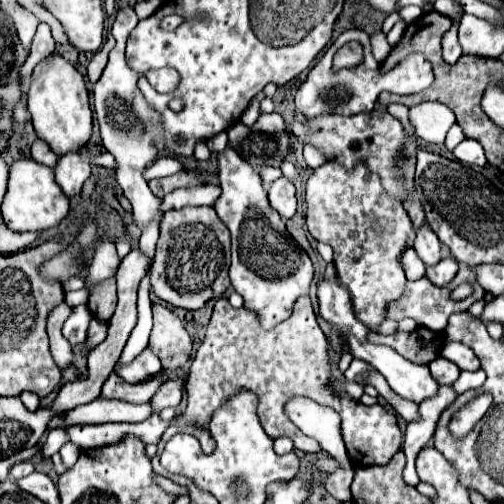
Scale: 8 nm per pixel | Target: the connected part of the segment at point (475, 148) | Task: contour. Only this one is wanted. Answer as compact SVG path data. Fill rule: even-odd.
M464 139L456 149L454 149L454 155L460 163L464 165L478 165L478 167L484 167L486 165L486 157L484 157L484 149L478 141L474 139Z

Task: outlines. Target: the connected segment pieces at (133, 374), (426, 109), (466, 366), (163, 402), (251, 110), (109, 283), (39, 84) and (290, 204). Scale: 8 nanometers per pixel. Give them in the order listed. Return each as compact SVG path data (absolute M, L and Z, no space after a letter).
M144 349L130 365L124 365L118 369L118 375L128 383L142 383L162 371L160 359L150 351Z
M424 101L410 109L410 123L420 139L428 143L444 143L448 129L456 123L456 117L444 103Z
M444 343L440 349L440 355L456 363L462 371L476 371L480 369L480 361L476 359L474 351L462 343Z
M172 379L160 385L160 391L156 391L156 395L150 399L152 407L156 407L154 413L160 413L164 407L178 407L182 399L182 381L180 379Z
M258 93L258 95L252 99L252 103L248 105L248 109L246 109L244 115L242 115L242 123L244 123L244 125L250 127L250 125L256 123L256 119L260 117L260 107L258 107L258 105L260 105L262 99L264 99L264 93Z
M114 277L90 289L88 309L100 321L108 321L114 315L114 309L116 309L116 279Z
M50 55L40 65L36 65L28 91L28 111L32 115L36 135L44 139L44 141L36 139L32 143L32 159L50 169L56 167L58 157L70 151L78 153L80 149L84 149L92 135L92 111L88 105L84 77L76 71L74 65L70 65L60 55Z
M286 177L276 179L270 189L268 189L268 199L270 205L284 217L290 219L296 213L296 195L294 195L294 185Z

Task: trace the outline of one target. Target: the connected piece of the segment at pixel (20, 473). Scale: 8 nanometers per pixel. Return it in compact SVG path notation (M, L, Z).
M22 461L22 463L16 463L12 469L10 469L10 479L20 479L20 477L26 477L34 471L34 465L30 461Z

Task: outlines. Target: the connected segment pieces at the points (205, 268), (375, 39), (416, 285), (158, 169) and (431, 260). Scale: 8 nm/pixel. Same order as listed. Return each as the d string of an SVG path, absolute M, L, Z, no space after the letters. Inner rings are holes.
M182 207L178 211L166 211L160 223L160 239L156 247L156 259L152 265L152 289L158 299L182 307L200 309L206 301L218 299L228 287L228 251L230 251L230 231L224 227L214 207Z
M379 31L370 37L370 43L374 58L379 63L382 63L388 57L392 49L386 39L386 35Z
M462 265L460 271L456 273L454 281L450 281L450 283L446 285L446 289L432 285L426 277L416 279L416 281L408 281L404 295L388 305L386 317L388 317L388 319L394 319L394 321L400 321L400 319L404 319L404 317L412 317L420 327L428 327L428 329L432 329L432 331L444 331L444 327L446 327L446 323L448 323L448 317L450 317L452 313L468 311L468 307L470 307L474 301L482 299L482 297L484 297L484 289L480 289L480 285L476 283L474 273L472 273L466 265ZM462 283L470 283L470 285L474 287L474 293L472 293L470 297L466 297L464 301L452 301L452 299L450 299L450 293L452 293L458 285L462 285Z
M160 157L154 165L150 165L150 167L144 169L144 177L150 181L150 179L154 179L154 177L172 175L172 173L176 173L176 171L180 171L180 169L182 169L182 165L180 165L176 159L172 159L172 157Z
M422 225L420 229L416 229L416 241L414 241L414 249L418 253L418 257L424 261L426 267L436 265L442 259L442 251L440 251L440 241L436 239L434 231L428 229L426 225Z

